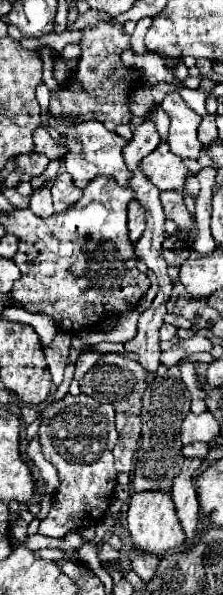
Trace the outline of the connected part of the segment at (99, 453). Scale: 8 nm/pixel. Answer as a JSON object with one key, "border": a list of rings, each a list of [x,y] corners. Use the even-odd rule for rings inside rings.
{"border":[[[86,394],[72,396],[48,404],[42,410],[40,442],[44,458],[58,470],[60,488],[52,498],[52,510],[46,520],[40,522],[40,534],[62,538],[70,532],[86,528],[88,522],[100,520],[108,510],[108,500],[116,488],[118,470],[114,468],[112,448],[118,442],[114,426],[114,408],[100,404]]]}

